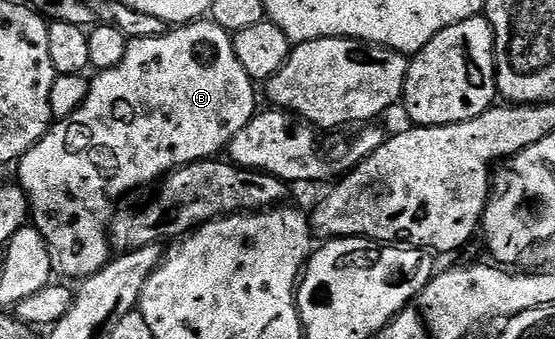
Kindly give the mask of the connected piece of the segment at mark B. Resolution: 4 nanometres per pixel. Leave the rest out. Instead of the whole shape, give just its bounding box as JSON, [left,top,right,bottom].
[16,18,256,278]

